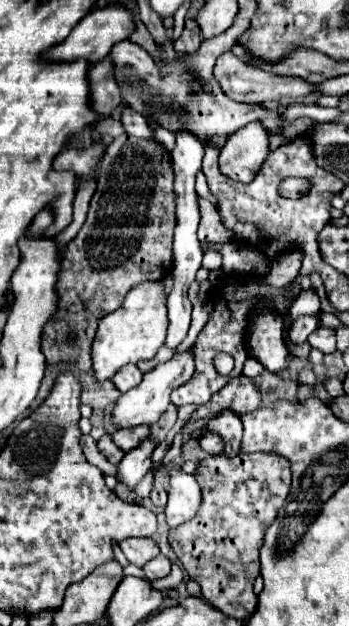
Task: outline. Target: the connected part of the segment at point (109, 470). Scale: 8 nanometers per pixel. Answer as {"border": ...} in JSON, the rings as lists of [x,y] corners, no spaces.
{"border":[[[84,435],[82,441],[80,441],[80,445],[82,445],[82,449],[84,449],[86,459],[88,459],[92,465],[96,465],[96,467],[102,471],[102,475],[118,477],[118,467],[116,467],[114,463],[110,463],[110,461],[108,461],[100,451],[98,451],[96,441],[94,441],[90,435]]]}

